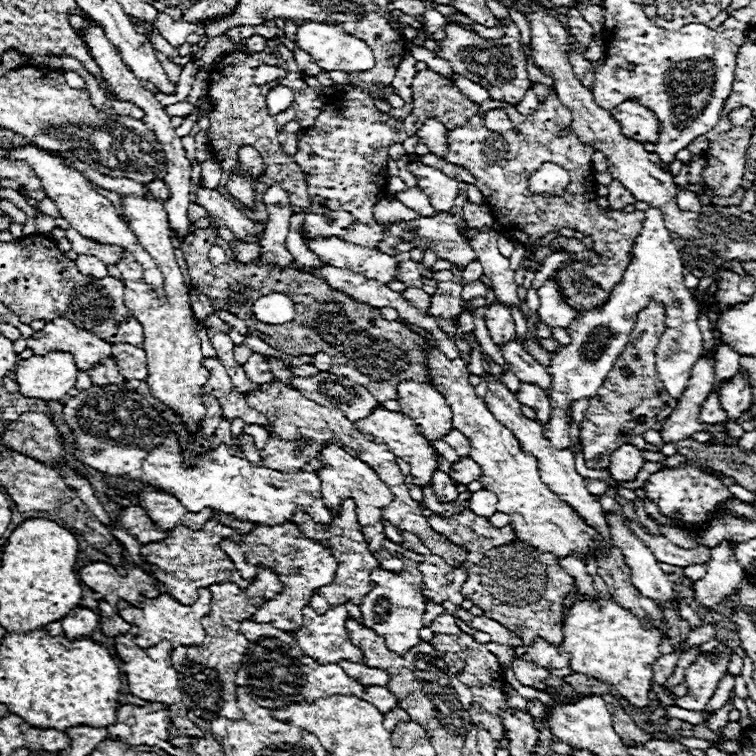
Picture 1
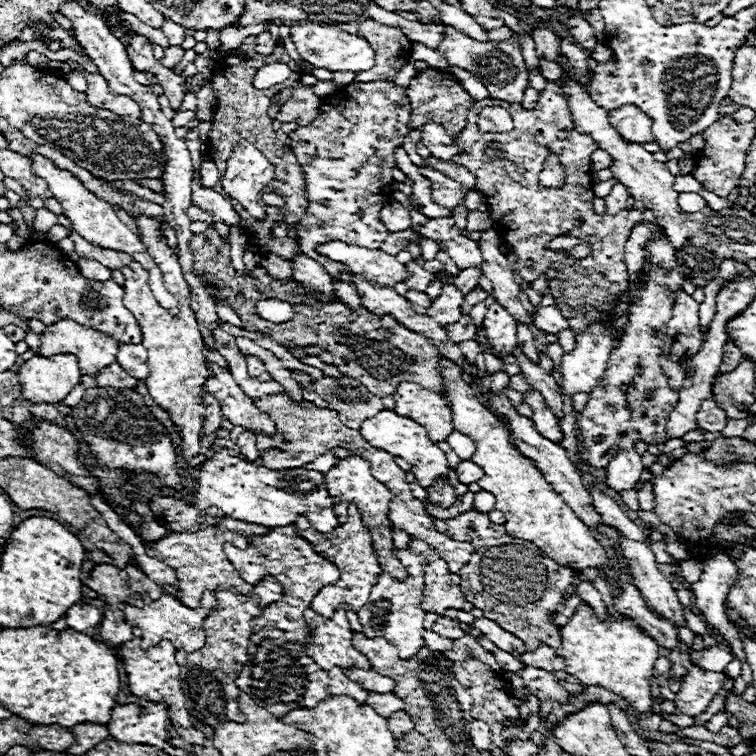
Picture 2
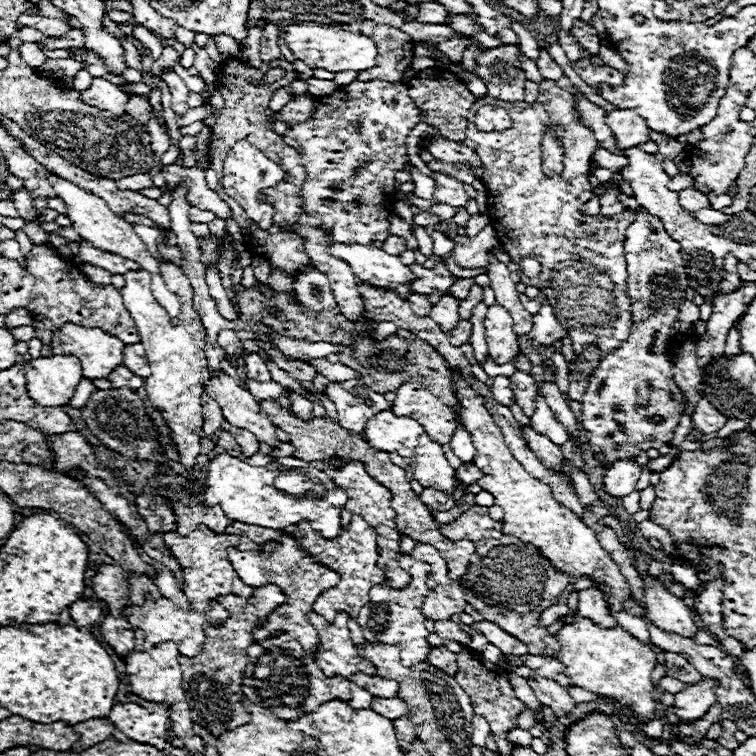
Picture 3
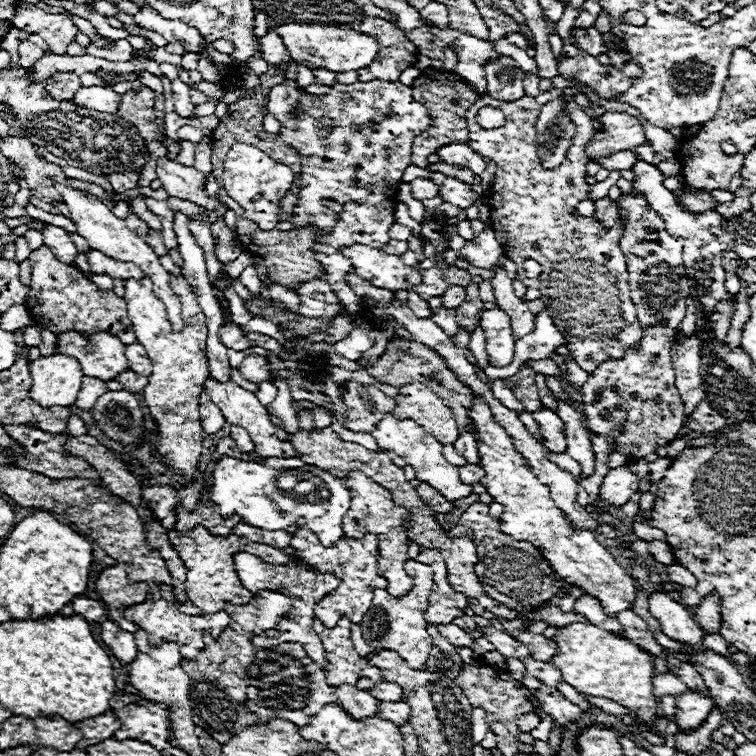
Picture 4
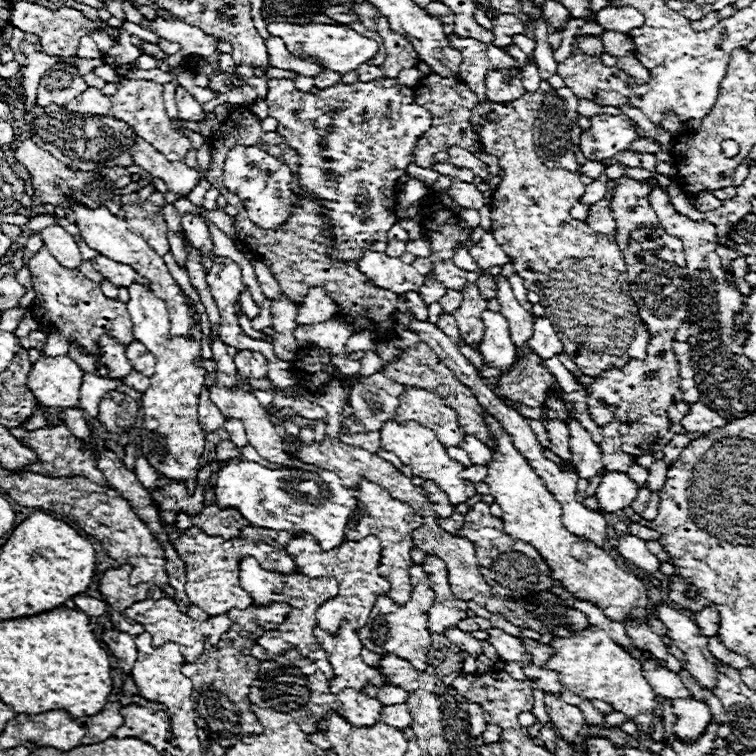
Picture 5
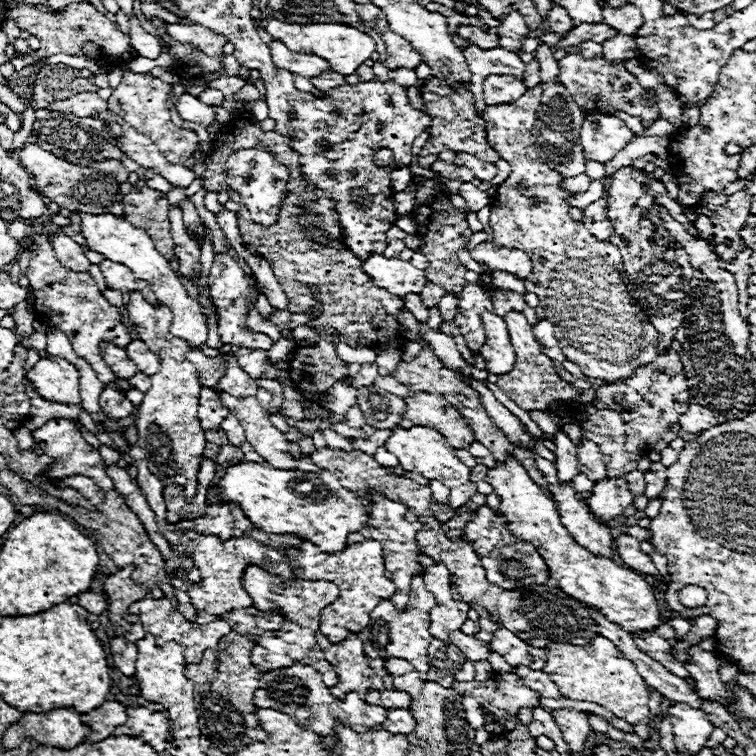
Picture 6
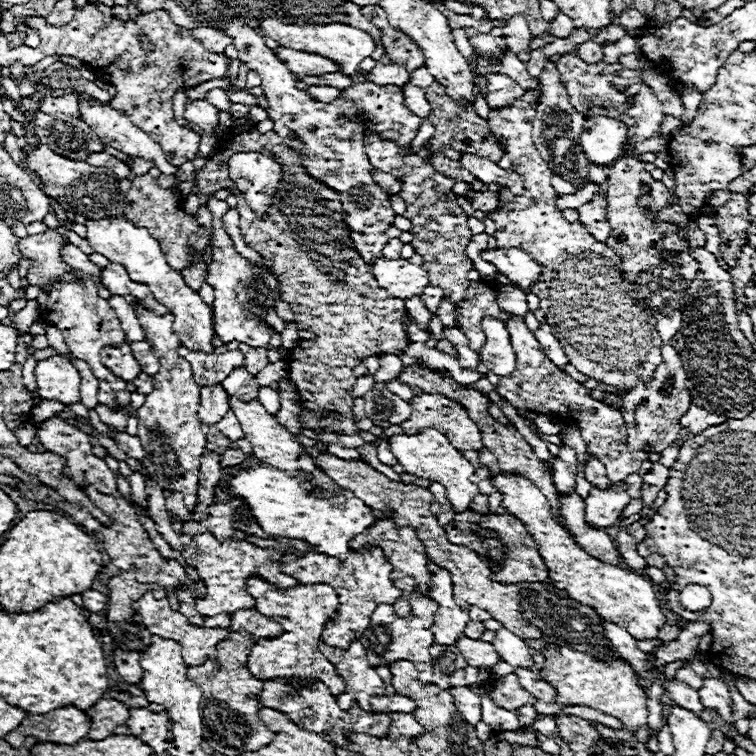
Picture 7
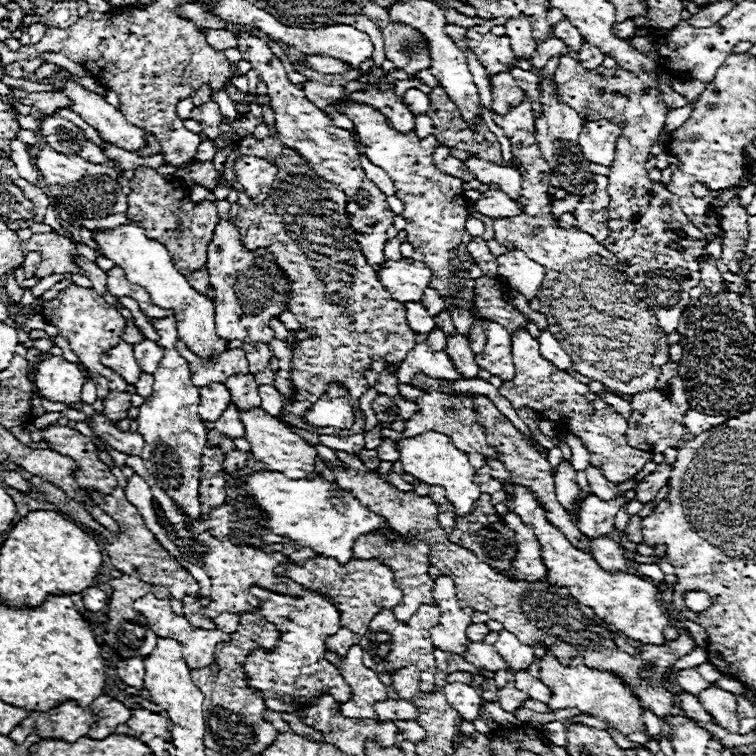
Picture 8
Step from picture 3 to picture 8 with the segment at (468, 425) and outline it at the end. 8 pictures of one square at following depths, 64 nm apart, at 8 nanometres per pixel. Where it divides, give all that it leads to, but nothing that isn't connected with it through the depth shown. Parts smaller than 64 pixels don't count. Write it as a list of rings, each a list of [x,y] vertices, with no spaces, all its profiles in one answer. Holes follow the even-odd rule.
[[[502,482],[502,490],[512,494],[512,498],[504,500],[508,510],[518,514],[522,518],[522,522],[534,532],[536,540],[540,542],[544,564],[548,568],[546,580],[550,584],[568,588],[570,594],[580,604],[590,606],[604,622],[616,626],[628,638],[640,640],[644,644],[666,644],[662,630],[666,626],[670,626],[670,622],[668,622],[668,616],[664,614],[662,606],[658,604],[658,598],[656,598],[658,588],[648,578],[640,578],[640,576],[634,576],[628,572],[612,574],[612,572],[604,570],[590,554],[572,546],[572,542],[556,526],[552,526],[548,522],[548,518],[544,516],[542,502],[534,496],[532,490],[518,486],[518,484],[510,484],[510,482]]]

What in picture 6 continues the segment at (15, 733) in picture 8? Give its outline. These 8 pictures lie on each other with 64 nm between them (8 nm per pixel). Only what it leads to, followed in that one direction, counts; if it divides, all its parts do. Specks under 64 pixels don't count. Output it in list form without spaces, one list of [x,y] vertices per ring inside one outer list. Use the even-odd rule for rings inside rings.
[[[60,708],[40,716],[22,714],[22,718],[4,732],[2,744],[6,748],[18,748],[24,738],[32,738],[46,746],[74,748],[84,742],[86,734],[88,726],[80,722],[80,714],[76,714],[72,708]]]

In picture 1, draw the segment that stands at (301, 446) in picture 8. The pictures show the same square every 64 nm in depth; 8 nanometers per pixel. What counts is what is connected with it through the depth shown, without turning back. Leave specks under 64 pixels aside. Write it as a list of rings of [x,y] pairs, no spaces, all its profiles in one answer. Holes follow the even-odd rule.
[[[204,358],[204,366],[210,370],[210,380],[206,382],[206,394],[218,398],[222,414],[228,420],[242,418],[246,424],[258,424],[258,426],[266,424],[266,416],[248,406],[244,396],[238,392],[238,388],[226,374],[226,368],[216,358]]]

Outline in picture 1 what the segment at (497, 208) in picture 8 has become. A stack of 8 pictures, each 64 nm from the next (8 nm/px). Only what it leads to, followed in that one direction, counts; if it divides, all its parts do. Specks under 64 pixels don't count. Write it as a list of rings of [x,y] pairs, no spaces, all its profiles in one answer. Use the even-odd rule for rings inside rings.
[[[418,160],[410,162],[408,170],[416,176],[416,186],[428,196],[432,208],[436,208],[438,212],[450,212],[454,198],[458,196],[458,182],[442,174],[440,170],[424,166]]]

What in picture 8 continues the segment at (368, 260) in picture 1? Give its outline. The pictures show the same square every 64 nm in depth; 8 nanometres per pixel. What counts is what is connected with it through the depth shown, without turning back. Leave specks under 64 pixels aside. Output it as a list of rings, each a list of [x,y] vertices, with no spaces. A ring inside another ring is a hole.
[[[386,260],[378,270],[378,276],[380,276],[380,284],[384,284],[390,296],[404,304],[422,298],[424,290],[430,284],[432,270],[420,264],[408,264],[404,260],[400,262]]]

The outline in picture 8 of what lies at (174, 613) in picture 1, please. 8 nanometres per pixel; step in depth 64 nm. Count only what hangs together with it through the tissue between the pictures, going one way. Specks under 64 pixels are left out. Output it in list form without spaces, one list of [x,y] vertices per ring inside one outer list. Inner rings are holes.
[[[154,594],[142,596],[140,600],[134,602],[134,610],[138,610],[144,618],[148,628],[152,628],[152,632],[156,632],[156,636],[160,638],[172,638],[176,642],[180,642],[184,646],[184,658],[186,664],[190,668],[204,668],[204,666],[212,666],[214,664],[214,648],[218,642],[228,642],[230,634],[222,632],[222,630],[204,630],[204,628],[194,628],[184,616],[178,616],[170,610],[170,602],[168,600],[158,600]]]

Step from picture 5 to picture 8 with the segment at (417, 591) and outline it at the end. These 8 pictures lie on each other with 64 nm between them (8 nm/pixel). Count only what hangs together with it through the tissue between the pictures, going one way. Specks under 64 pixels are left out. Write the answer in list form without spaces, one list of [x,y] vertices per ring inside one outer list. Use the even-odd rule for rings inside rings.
[[[420,604],[416,614],[408,622],[398,622],[392,614],[390,608],[382,608],[370,622],[368,632],[360,640],[362,652],[364,652],[364,664],[372,668],[376,674],[378,672],[394,672],[396,668],[402,668],[406,664],[414,664],[418,670],[422,670],[420,680],[422,682],[434,682],[436,688],[436,660],[432,656],[434,644],[430,636],[430,628],[438,624],[438,606],[436,604]]]

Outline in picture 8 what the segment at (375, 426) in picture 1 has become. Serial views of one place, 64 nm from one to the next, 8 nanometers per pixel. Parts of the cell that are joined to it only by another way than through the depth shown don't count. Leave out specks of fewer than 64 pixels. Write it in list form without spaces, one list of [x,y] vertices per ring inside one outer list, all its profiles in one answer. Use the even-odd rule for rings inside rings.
[[[424,432],[414,438],[402,438],[396,442],[400,448],[400,462],[404,466],[406,474],[412,474],[414,478],[426,482],[426,484],[438,484],[446,488],[446,498],[454,506],[458,516],[470,514],[474,502],[480,498],[478,484],[472,482],[472,476],[476,470],[468,462],[468,454],[460,452],[446,434],[440,432]]]

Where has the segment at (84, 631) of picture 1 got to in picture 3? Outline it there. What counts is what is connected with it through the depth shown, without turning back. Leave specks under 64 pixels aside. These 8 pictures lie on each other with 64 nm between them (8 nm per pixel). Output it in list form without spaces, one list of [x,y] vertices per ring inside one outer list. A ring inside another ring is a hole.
[[[78,600],[70,606],[70,618],[76,626],[90,626],[104,618],[104,610],[98,606],[98,602],[92,600]]]

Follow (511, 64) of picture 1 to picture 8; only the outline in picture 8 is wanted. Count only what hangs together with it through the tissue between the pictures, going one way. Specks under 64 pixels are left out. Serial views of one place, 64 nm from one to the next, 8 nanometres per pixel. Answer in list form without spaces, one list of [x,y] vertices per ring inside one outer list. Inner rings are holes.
[[[508,72],[492,76],[490,86],[492,86],[492,110],[496,114],[506,114],[524,100],[524,90],[518,88],[516,80]]]

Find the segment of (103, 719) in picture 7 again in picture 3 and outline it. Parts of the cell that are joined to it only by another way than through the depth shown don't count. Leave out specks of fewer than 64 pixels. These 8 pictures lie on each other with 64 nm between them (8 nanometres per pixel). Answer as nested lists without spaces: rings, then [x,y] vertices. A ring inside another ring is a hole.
[[[86,720],[84,724],[76,724],[72,728],[80,734],[80,740],[72,746],[72,752],[84,752],[88,746],[108,740],[114,730],[108,720]]]

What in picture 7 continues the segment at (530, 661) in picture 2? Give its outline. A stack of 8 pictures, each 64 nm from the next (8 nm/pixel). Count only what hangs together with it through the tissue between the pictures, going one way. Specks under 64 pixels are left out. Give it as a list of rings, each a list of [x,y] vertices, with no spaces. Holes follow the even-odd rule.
[[[516,668],[514,674],[520,680],[520,686],[526,688],[528,692],[532,692],[538,700],[554,700],[556,698],[556,688],[552,688],[552,684],[548,684],[544,678],[540,678],[540,674],[528,670],[528,668]]]

